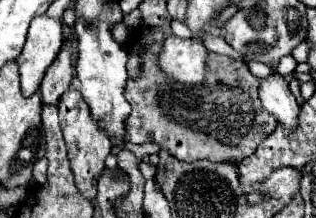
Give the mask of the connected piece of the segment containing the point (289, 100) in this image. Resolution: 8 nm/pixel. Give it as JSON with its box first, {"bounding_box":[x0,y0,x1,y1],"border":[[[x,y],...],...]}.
{"bounding_box":[260,74,300,134],"border":[[[272,74],[260,82],[262,108],[276,118],[286,134],[296,134],[300,126],[300,106],[288,88],[288,82],[280,74]]]}

